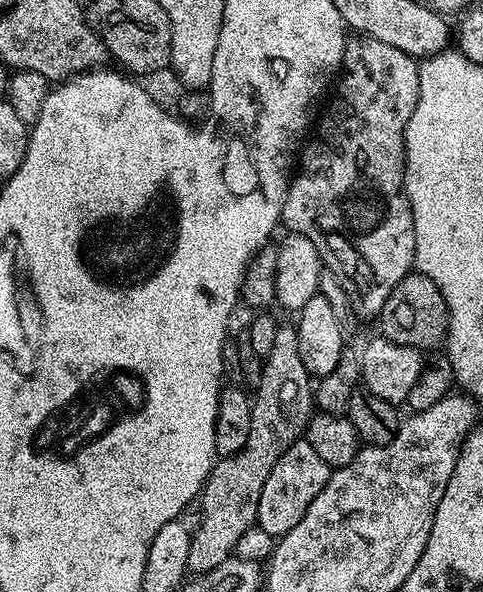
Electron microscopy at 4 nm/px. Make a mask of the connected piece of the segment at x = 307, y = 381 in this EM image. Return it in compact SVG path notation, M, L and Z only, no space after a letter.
M279 326L273 353L262 362L260 383L253 387L249 441L245 441L245 449L222 456L211 468L211 476L203 486L203 508L199 511L199 528L194 528L189 545L188 572L208 571L234 556L241 533L256 526L257 505L261 501L261 489L265 489L265 477L273 473L273 465L277 465L281 453L300 438L313 414L313 377L301 359L299 333L294 326Z

